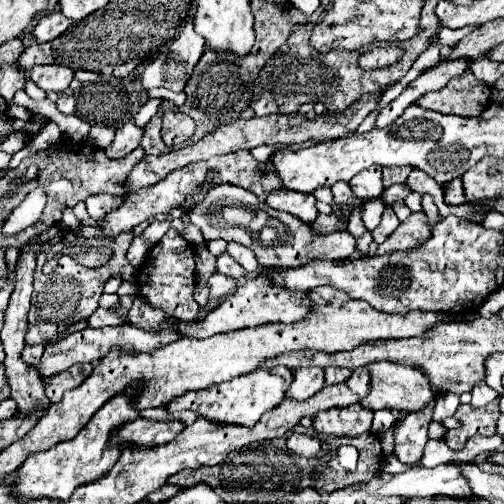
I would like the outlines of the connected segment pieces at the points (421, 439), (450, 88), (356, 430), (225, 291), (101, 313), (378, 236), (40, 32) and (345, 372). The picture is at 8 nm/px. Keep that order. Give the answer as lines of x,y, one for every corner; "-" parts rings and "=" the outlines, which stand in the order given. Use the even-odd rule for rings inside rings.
430,404
430,408
424,408
422,412
408,412
394,424
394,454
400,458
400,462
416,464
420,460
428,440
428,424
432,420
432,408
434,404
=
466,70
464,76
450,80
450,84
438,92
428,92
416,102
422,108
440,112
440,114
458,114
458,116
480,116
486,106
490,106
490,86
482,84
478,78
=
352,404
346,408
330,408
314,414
312,428
328,436
360,436
372,426
372,410
=
214,272
208,280
210,284
210,296
208,296
208,304
220,304
230,292
234,292
238,288
236,280
226,276
226,274
220,274
220,272
=
98,308
90,318
88,318
90,328
102,328
102,326
122,326
122,320
116,314
110,314
104,308
=
388,206
386,208
386,212
384,212
384,216
382,216
382,222
372,230
372,236
374,236
374,242
378,242
378,244
382,244
396,228
400,226
400,220
396,218
396,214
394,214
394,210
=
52,10
38,18
38,22
34,26
34,38
38,42
50,42
50,40
58,38
70,26
72,26
72,20
62,16
58,10
=
330,366
324,370
324,376
326,376
326,384
338,384
338,382
344,382
348,380
348,376
352,375
352,370
348,368
339,368
338,366

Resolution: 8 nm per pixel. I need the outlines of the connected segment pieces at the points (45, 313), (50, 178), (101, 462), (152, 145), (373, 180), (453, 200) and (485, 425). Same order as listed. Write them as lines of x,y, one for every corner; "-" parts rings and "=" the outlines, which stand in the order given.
124,232
116,238
102,238
102,240
116,240
110,244
116,244
114,254
110,256
110,262
102,268
80,268
70,256
62,254
58,260
58,266
52,274
42,274
42,270
36,270
34,274
34,292
32,292
32,308
30,308
30,330
25,336
26,345
36,345
42,340
54,340
58,334
64,334
70,326
80,322
82,318
88,318
96,308
98,300
104,290
104,282
108,276
114,274
114,270
134,270
126,260
126,250
132,240
132,232
=
58,140
46,150
46,212
42,212
42,218
36,222
36,234
44,232
46,228
52,228
62,218
64,206
74,206
80,200
86,200
92,194
124,194
122,192
122,180
126,180
128,172
134,168
134,164
144,156
142,148
132,150
126,158
112,160
106,156
106,152
92,142
72,142
72,140
=
142,382
128,384
120,394
110,398
92,418
90,422
80,430
80,434
72,440
58,442
46,452
36,452
34,456
28,456
28,460
22,464
20,474
14,482
14,490
20,494
22,502
32,498
70,498
74,488
80,484
88,484
104,476
120,458
122,448
110,446
110,434
114,428
118,428
124,422
130,422
140,416
140,410
134,406
136,398
142,392
=
160,108
156,112
156,116
144,126
144,136
140,146
146,150
146,154
158,154
164,152
164,142
160,140
160,128
162,128
162,114
166,112
166,108
=
373,166
358,173
349,182
353,193
360,199
373,199
381,196
384,188
382,183
382,167
=
454,178
452,182
444,184
444,200
446,200
448,204
464,204
464,202
466,202
462,178
=
498,400
490,402
484,408
460,404
454,418
460,420
462,426
458,430
448,430
444,436
444,442
448,444
448,448
460,450
460,448
464,448
468,439
476,436
476,434
482,434
482,436
494,436
496,434
496,420
500,418

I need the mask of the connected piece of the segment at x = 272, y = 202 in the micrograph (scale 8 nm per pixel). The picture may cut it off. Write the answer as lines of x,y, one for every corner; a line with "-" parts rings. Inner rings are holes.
282,188
282,190
270,192
266,204
270,208
274,208
274,210
290,212
290,214
294,214
296,218
300,218
306,224
310,224
318,216
316,198
312,194
302,194
302,192

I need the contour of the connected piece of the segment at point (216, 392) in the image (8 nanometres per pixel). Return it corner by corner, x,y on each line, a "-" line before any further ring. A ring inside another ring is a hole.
274,366
270,370
262,368
258,372
246,374
246,376
238,376
238,380
230,380
226,384
214,384
202,392
186,392
186,396
178,396
178,400
172,400
168,404
170,412
176,410
192,410
202,418
214,420
214,422
228,422
228,424
242,424
252,428
264,412
274,410
284,398
286,398
286,390
292,384
294,374
290,368
286,366

